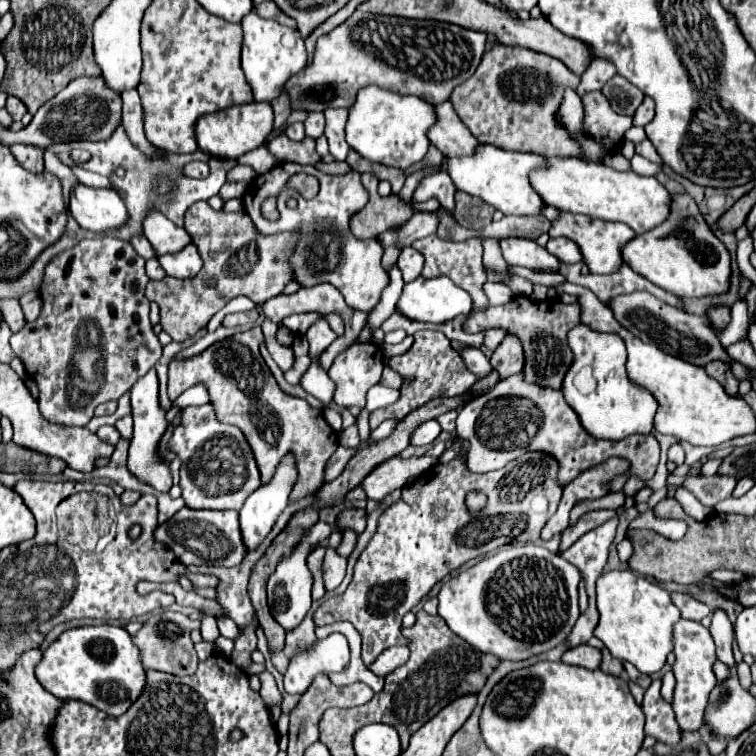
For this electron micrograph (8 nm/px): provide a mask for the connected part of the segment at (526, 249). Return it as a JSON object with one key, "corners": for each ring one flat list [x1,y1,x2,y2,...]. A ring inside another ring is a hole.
{"corners":[[512,237,500,241,500,247,508,265,528,267,528,269,548,269,548,271,560,269,560,261,552,257,552,253,548,253,546,247,540,247,532,239]]}

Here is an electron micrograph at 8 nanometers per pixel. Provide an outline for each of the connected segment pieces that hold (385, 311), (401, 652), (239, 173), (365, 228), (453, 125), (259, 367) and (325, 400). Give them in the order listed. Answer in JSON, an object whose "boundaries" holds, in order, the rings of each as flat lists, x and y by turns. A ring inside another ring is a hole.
{"boundaries":[[[394,265,394,269,390,271,390,285,388,285,388,289,384,289,380,305,376,305,376,309,368,315,368,329,364,329,364,333,360,335,360,341,368,341,372,337,370,331,376,329,376,327,380,327,382,321,388,319,396,311,396,303,400,299,402,287,404,287,404,281,400,277,400,271]],[[392,647,392,649,386,649,386,651,378,657,378,661,376,661,374,665,370,665,370,669,372,669,374,673,380,673,380,675,384,677,384,675,392,673,394,669,398,669,400,665,404,665,404,663,408,661,408,657,410,657,408,647]],[[237,164,233,169,228,172,226,181,229,183,237,181,252,182,257,177,257,173,249,165]],[[362,173,362,185,370,193,368,205,358,211,350,219,350,231,356,239,370,239,380,235,384,229,402,225,404,221,412,219,416,215,416,209,406,203,400,195,380,197,378,195,378,179,372,173]],[[446,101,436,107,438,121,428,131,430,143,434,143,442,155,446,157,464,157,474,155,480,141,464,127,460,117,456,115,452,101]],[[256,325,248,331,240,331,230,339,218,341,208,349,208,353,200,353,200,357,192,357,192,361,172,361,168,371,168,395,174,401,188,387,196,383,206,383,210,391,210,403,216,407,216,415,220,421,236,425,246,435,262,481,268,481,274,473,276,463,284,453,294,453,298,461,298,481,290,493,290,501,298,501,302,497,314,495,324,483,324,465,328,457,338,449,338,437,332,427,324,421,320,409,310,407,304,399,286,397,286,393,276,385,270,369,266,367,260,355,260,343,264,341,262,329],[242,347,250,353,250,363,240,367,238,361,244,357]],[[314,359,314,363,310,365,310,369,304,373,302,383,300,383,310,395,314,395,316,399,320,399,322,409,328,409,334,397,334,385,330,381,330,377,326,375,326,371,320,369,318,359]]]}

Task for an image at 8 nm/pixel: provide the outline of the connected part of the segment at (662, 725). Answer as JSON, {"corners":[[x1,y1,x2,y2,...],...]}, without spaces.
{"corners":[[656,679,644,693,642,709,646,715,646,735,668,747,674,747,680,743,680,727,672,707,660,697,660,685,660,679]]}

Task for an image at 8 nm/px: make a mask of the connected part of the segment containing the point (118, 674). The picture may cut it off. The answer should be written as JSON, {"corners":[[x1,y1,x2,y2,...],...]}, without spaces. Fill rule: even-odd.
{"corners":[[114,625,76,627,64,631,42,653,36,677,58,699,78,699,112,717,124,715,146,687,146,669,140,649,124,627]]}

